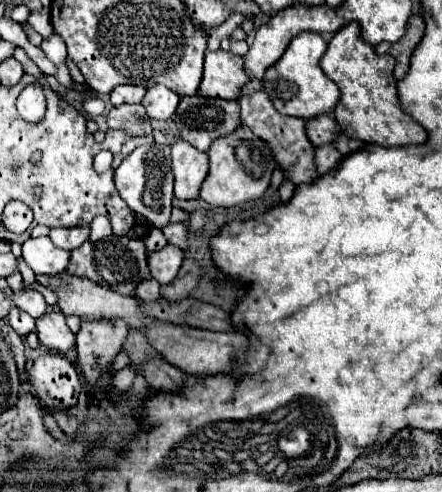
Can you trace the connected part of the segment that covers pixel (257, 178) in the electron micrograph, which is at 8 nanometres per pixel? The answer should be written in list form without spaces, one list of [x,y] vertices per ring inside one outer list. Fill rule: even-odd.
[[[240,125],[230,135],[218,137],[210,149],[210,171],[200,187],[200,197],[214,207],[232,207],[250,199],[258,199],[270,185],[276,159],[266,141],[258,139],[246,125]]]

